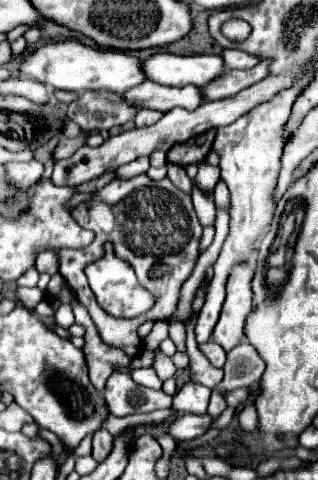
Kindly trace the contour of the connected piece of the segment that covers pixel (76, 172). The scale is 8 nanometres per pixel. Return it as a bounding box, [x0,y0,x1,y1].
[52,74,292,186]

